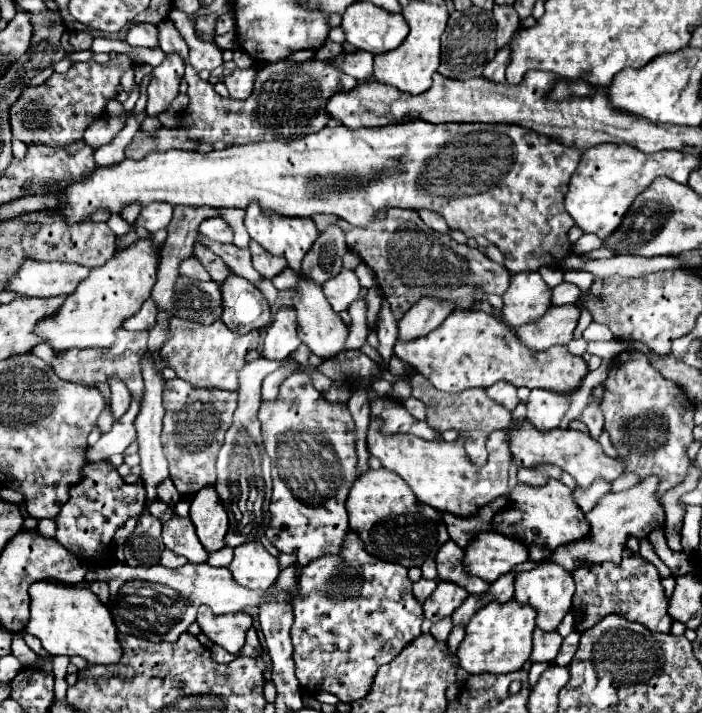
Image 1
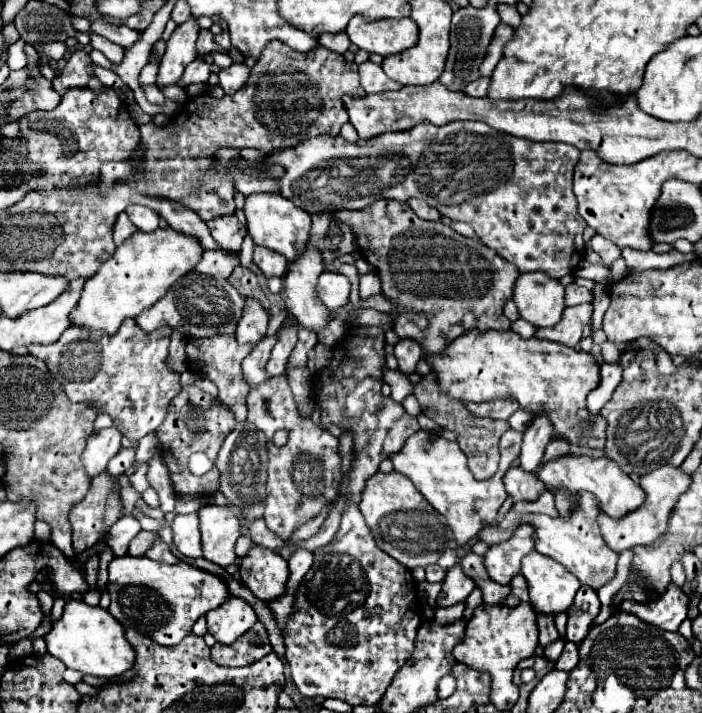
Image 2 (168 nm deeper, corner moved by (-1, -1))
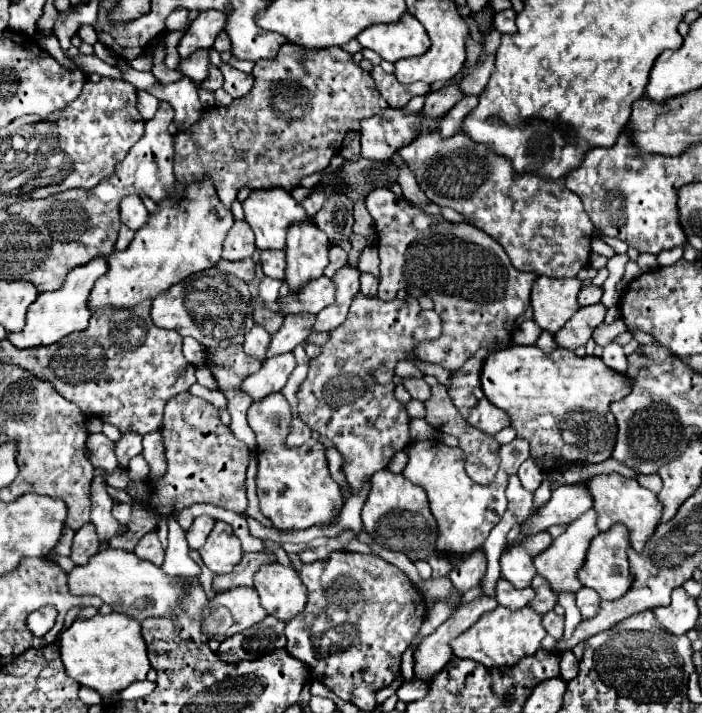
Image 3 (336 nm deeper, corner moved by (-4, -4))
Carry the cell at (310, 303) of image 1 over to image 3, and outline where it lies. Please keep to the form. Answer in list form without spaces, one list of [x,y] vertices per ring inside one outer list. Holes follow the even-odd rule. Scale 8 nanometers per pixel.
[[[301,222],[289,228],[285,252],[285,282],[289,284],[289,292],[293,294],[297,294],[313,278],[319,278],[329,262],[329,242],[325,238],[325,232],[317,230],[313,222]]]

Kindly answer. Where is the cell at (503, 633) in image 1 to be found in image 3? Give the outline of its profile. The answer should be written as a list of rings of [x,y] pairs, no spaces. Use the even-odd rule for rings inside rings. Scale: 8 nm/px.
[[[497,606],[495,610],[483,614],[467,632],[451,642],[453,654],[457,658],[481,662],[483,666],[515,666],[521,658],[533,656],[541,648],[541,640],[547,636],[541,626],[541,614],[533,612],[529,606],[521,610],[509,610]]]

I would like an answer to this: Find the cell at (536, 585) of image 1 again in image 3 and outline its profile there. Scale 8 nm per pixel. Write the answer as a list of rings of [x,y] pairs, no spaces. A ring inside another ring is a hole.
[[[587,510],[583,516],[579,516],[575,522],[571,522],[567,526],[567,530],[559,538],[553,539],[551,546],[547,550],[543,550],[541,554],[537,554],[533,558],[537,574],[547,580],[547,584],[551,586],[551,590],[557,596],[561,596],[565,592],[567,594],[575,594],[579,588],[583,588],[583,584],[577,580],[577,570],[583,566],[583,560],[585,560],[585,554],[587,554],[591,538],[599,532],[597,526],[595,526],[595,520],[597,520],[595,510]]]

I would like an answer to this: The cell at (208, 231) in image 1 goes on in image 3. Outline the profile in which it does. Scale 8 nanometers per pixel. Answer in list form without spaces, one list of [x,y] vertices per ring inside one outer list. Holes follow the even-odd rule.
[[[235,220],[233,228],[229,230],[225,244],[223,244],[223,260],[243,260],[249,258],[255,250],[255,238],[253,238],[253,230],[247,222],[239,222]]]

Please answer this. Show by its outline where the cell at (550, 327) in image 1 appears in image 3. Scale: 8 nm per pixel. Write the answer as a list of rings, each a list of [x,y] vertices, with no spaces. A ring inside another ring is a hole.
[[[601,304],[579,308],[573,314],[573,318],[563,326],[563,330],[555,334],[557,346],[565,348],[565,350],[575,350],[579,346],[585,346],[587,340],[591,338],[593,330],[603,322],[605,314],[607,314],[607,310]]]

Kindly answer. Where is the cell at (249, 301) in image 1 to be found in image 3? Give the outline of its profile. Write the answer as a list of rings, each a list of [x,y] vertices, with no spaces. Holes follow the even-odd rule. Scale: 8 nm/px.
[[[253,326],[253,330],[249,330],[249,334],[245,336],[245,354],[257,358],[257,360],[265,360],[265,350],[267,350],[267,344],[271,340],[271,334],[261,328],[261,326]]]

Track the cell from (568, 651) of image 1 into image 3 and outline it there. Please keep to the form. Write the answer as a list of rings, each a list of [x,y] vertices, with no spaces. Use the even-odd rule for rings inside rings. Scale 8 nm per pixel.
[[[565,650],[565,654],[561,654],[561,678],[569,682],[573,680],[577,670],[579,670],[579,660],[571,650]]]

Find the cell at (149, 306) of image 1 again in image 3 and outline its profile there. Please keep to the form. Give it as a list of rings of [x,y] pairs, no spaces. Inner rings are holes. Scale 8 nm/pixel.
[[[209,268],[181,280],[165,294],[157,296],[153,300],[151,320],[159,328],[177,330],[181,336],[193,336],[205,348],[219,348],[221,340],[223,344],[243,344],[245,334],[255,324],[249,300],[249,286],[243,280]]]

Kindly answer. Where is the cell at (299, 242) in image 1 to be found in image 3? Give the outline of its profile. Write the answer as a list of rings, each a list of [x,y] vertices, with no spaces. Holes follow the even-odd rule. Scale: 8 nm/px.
[[[283,188],[253,190],[251,196],[243,202],[243,210],[245,210],[245,222],[249,222],[249,226],[255,232],[255,246],[259,250],[271,250],[271,248],[285,250],[285,236],[289,226],[309,220],[303,206],[293,196],[289,196],[289,192]]]

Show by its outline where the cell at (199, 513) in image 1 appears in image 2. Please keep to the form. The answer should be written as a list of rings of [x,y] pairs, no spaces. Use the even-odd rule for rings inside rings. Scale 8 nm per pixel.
[[[204,505],[198,511],[200,531],[202,531],[202,551],[204,559],[228,567],[236,561],[236,539],[240,537],[238,519],[226,509],[218,505]]]

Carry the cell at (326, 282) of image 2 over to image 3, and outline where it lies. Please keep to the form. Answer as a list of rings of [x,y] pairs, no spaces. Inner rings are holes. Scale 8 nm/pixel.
[[[321,276],[309,282],[299,294],[289,294],[283,302],[287,314],[299,314],[299,312],[317,314],[323,308],[335,304],[335,282],[327,276]]]

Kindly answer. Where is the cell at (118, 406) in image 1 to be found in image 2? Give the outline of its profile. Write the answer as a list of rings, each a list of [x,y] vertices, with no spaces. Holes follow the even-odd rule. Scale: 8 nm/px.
[[[116,427],[96,431],[88,437],[86,449],[82,453],[82,465],[84,465],[84,471],[86,471],[88,479],[92,479],[92,477],[106,471],[108,461],[122,447],[120,439],[122,439],[122,433]]]

